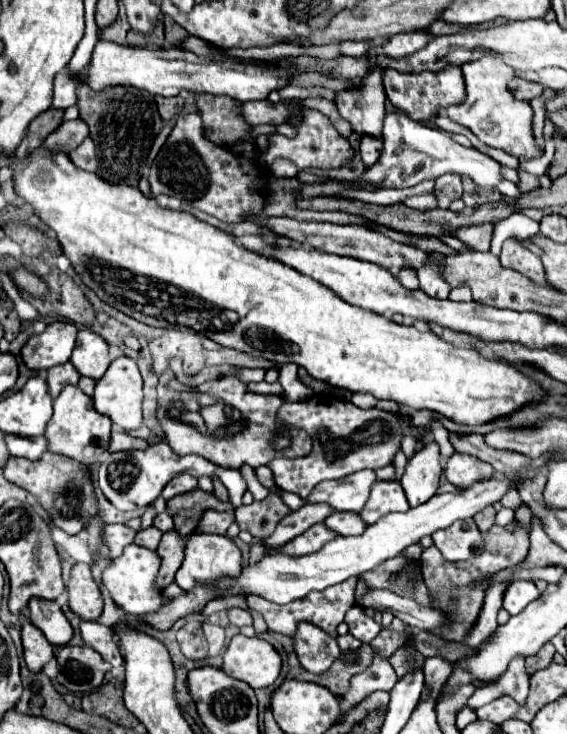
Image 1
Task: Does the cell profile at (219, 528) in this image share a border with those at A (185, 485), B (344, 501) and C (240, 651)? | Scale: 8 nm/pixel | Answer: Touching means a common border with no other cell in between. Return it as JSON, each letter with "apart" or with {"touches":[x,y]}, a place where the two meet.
{"A":"apart","B":"apart","C":"apart"}

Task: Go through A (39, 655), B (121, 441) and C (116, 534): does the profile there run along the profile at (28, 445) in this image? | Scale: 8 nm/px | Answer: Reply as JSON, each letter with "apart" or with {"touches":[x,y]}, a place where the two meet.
{"A":"apart","B":"apart","C":"apart"}

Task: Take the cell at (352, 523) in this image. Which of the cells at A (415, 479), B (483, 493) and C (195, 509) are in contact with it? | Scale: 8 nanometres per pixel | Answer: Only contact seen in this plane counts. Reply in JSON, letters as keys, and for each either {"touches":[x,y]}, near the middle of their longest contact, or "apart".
{"A":"apart","B":{"touches":[354,535]},"C":"apart"}

